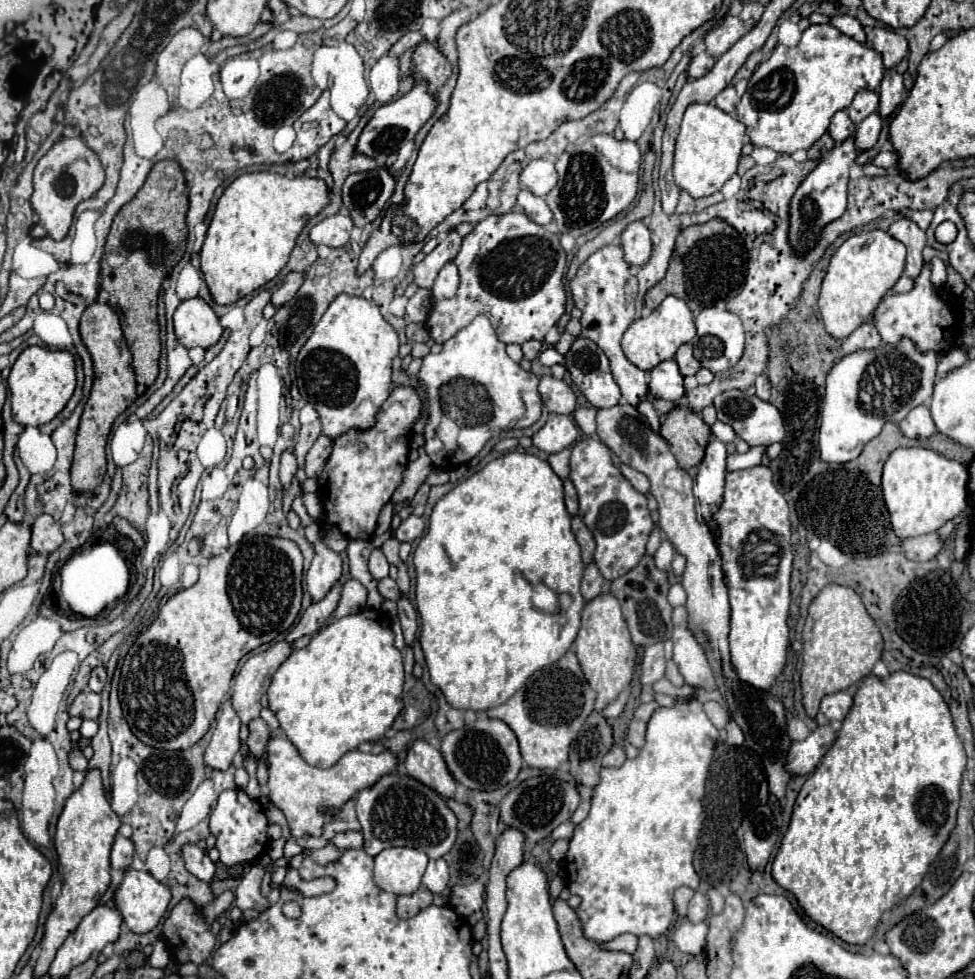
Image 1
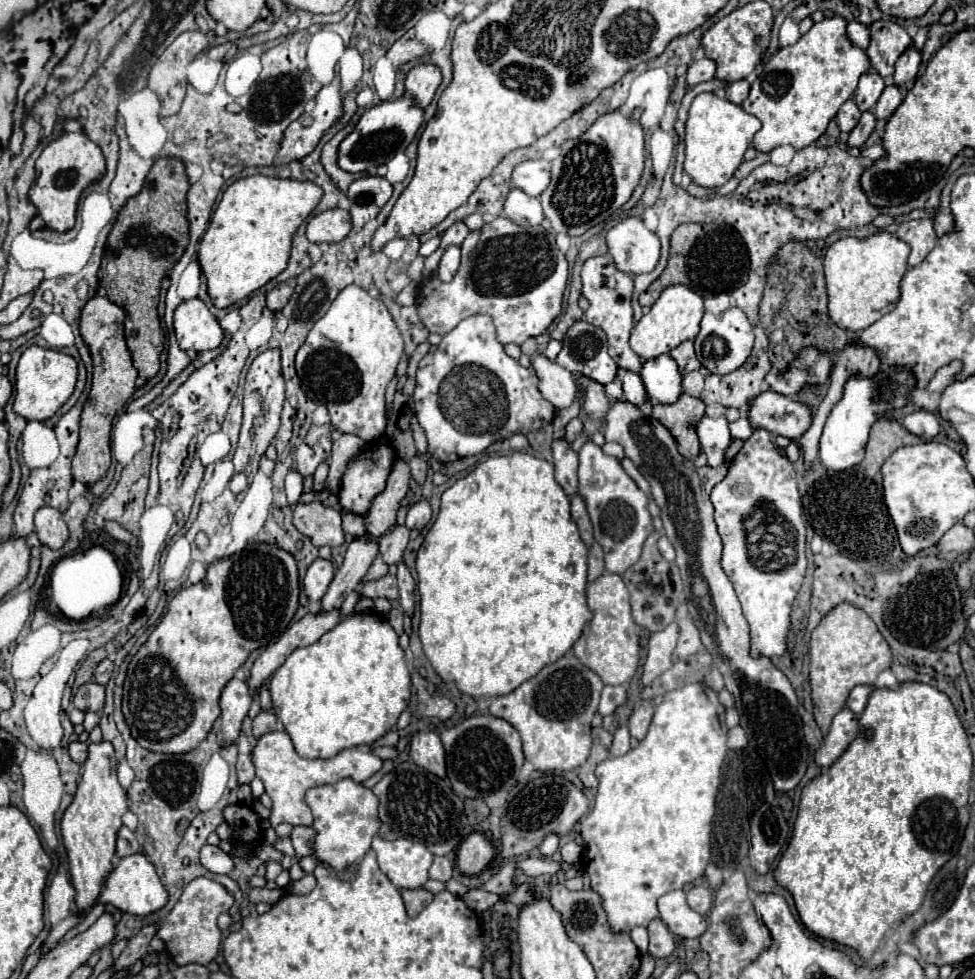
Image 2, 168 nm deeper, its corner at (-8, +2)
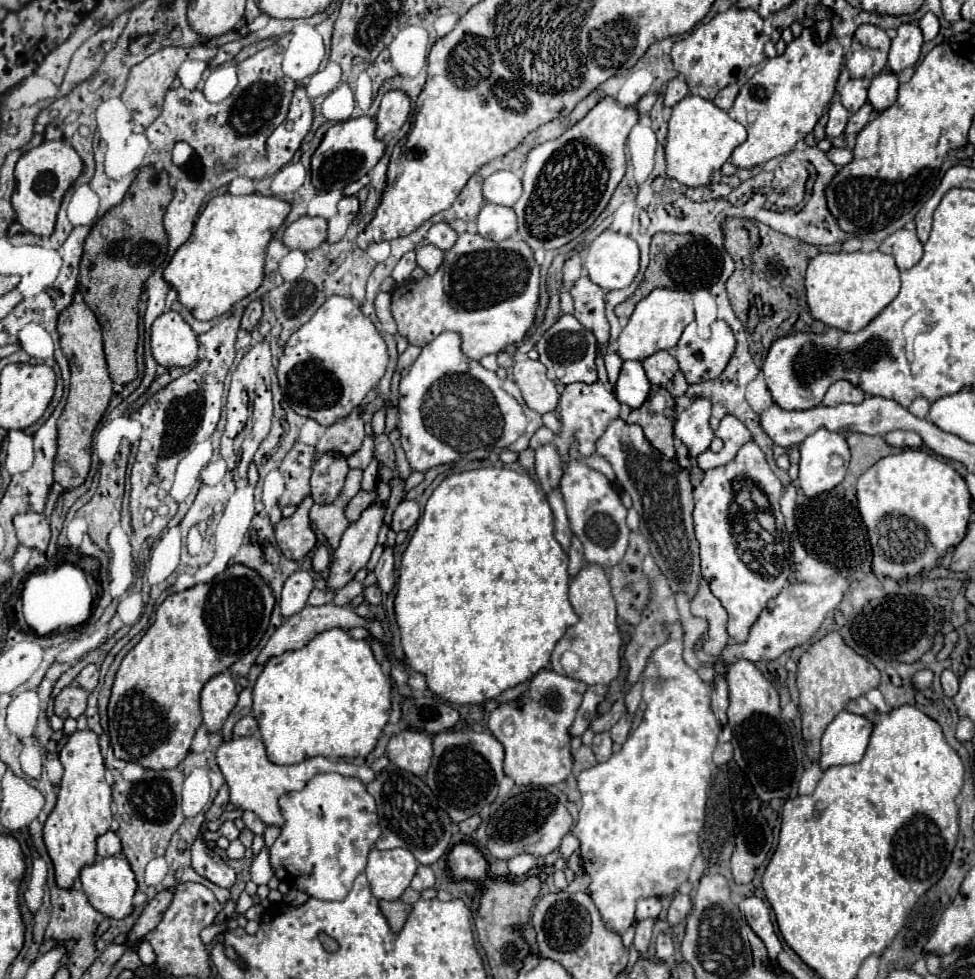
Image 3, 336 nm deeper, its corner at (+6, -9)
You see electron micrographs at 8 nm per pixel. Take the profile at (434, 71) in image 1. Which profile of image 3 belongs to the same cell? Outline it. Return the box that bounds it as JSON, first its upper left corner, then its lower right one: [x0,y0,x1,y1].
[376,91,412,139]

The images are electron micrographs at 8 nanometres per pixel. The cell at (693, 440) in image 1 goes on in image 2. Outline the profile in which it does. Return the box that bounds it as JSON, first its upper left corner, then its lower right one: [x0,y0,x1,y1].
[652,392,704,460]

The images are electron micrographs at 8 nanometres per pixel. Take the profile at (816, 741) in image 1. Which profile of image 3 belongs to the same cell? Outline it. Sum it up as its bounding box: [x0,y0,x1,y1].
[820,711,872,771]

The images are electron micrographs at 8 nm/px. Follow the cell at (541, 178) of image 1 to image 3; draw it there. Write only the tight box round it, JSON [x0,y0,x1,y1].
[484,171,522,207]

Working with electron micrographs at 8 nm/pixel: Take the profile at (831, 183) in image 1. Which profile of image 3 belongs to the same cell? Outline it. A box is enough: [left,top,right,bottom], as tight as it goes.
[844,103,872,135]

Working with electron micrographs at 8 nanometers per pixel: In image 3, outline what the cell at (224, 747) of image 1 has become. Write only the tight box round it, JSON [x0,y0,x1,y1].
[202,673,238,733]

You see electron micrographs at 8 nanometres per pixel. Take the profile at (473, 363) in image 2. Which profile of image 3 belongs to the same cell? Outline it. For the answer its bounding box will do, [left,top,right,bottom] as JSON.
[400,331,542,471]

